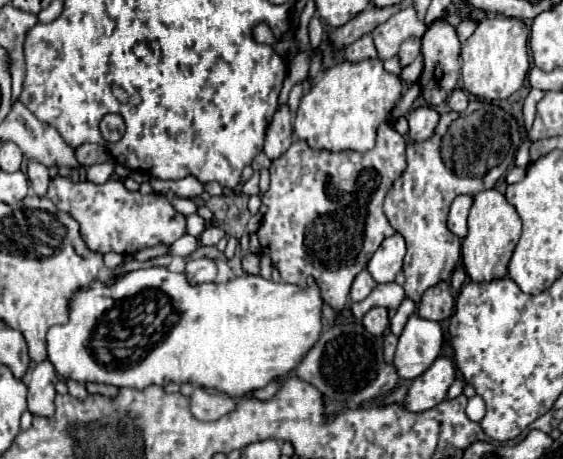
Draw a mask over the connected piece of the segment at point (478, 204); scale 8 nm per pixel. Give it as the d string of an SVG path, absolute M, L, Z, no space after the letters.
M495 188L475 196L469 212L469 234L463 240L463 264L473 282L493 282L507 276L507 264L521 236L521 220L515 208Z

